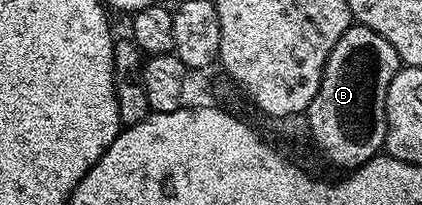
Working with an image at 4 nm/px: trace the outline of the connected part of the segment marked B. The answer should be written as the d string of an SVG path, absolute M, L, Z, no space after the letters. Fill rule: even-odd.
M351 27L336 41L322 70L320 89L304 113L314 143L335 163L345 169L357 169L373 159L386 146L386 94L392 77L403 66L402 59L372 29Z

